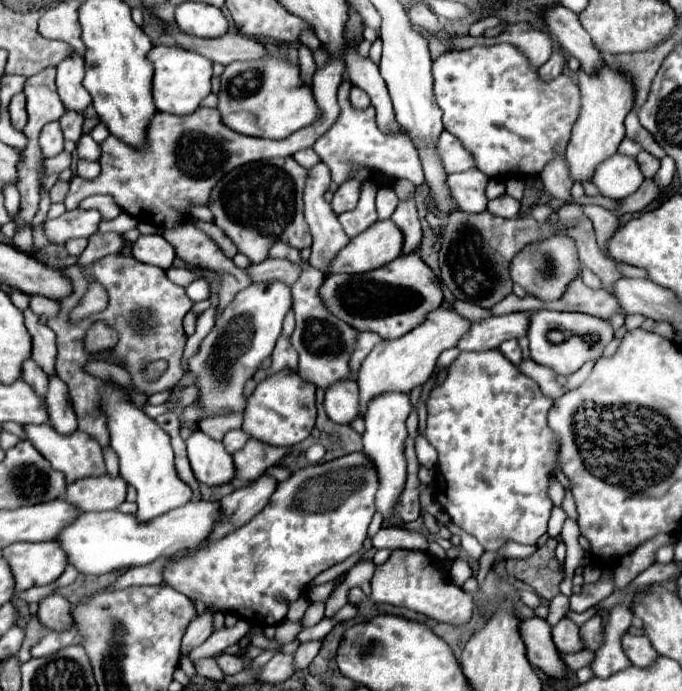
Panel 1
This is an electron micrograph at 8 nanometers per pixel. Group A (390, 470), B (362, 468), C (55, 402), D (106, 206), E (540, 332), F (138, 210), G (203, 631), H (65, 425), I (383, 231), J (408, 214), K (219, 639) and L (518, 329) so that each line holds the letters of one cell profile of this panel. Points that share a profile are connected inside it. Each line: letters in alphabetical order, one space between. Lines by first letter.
A
B
C H
D
E
F
G
I
J
K
L

